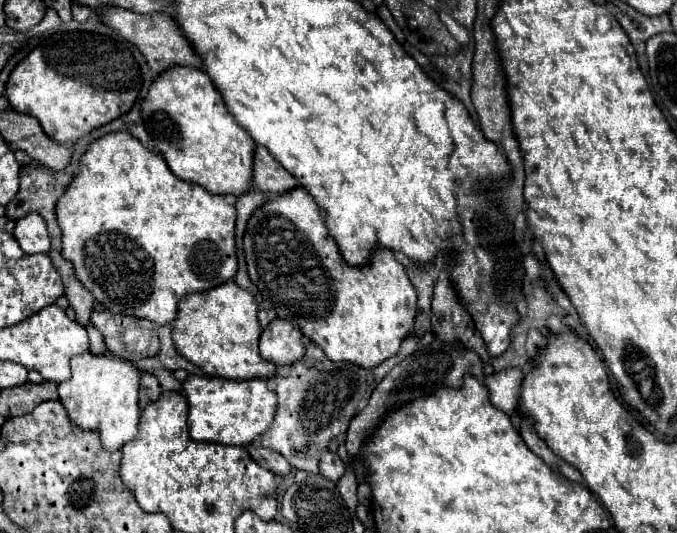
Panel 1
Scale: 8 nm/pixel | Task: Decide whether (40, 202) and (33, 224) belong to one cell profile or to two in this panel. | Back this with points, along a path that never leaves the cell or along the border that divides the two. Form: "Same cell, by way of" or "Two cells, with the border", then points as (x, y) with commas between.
Two cells, with the border (15, 223), (18, 220), (20, 220), (20, 218), (28, 216), (28, 214), (39, 214), (46, 223), (47, 231), (49, 237), (51, 238), (52, 249)

